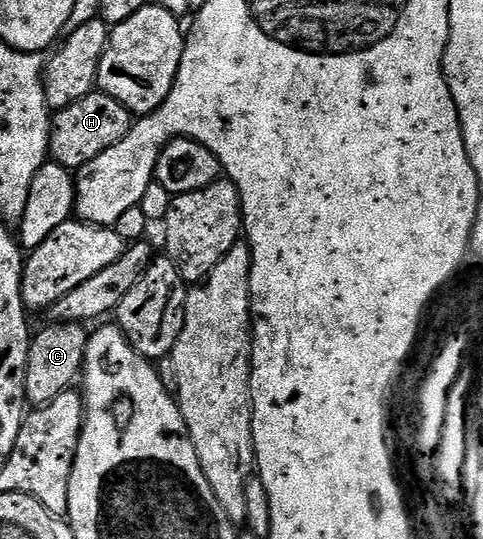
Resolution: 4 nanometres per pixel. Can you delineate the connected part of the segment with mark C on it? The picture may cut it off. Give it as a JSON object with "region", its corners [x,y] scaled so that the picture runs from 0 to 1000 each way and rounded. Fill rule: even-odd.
{"region":[[[112,597],[72,618],[62,631],[58,683],[50,698],[54,744],[64,755],[97,753],[124,727],[147,722],[164,707],[178,666],[182,612],[157,597]]]}

